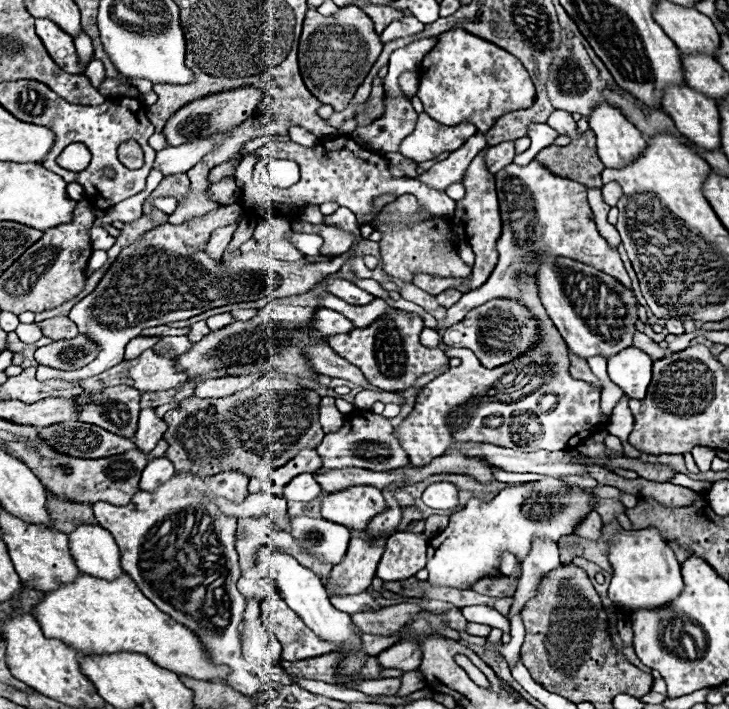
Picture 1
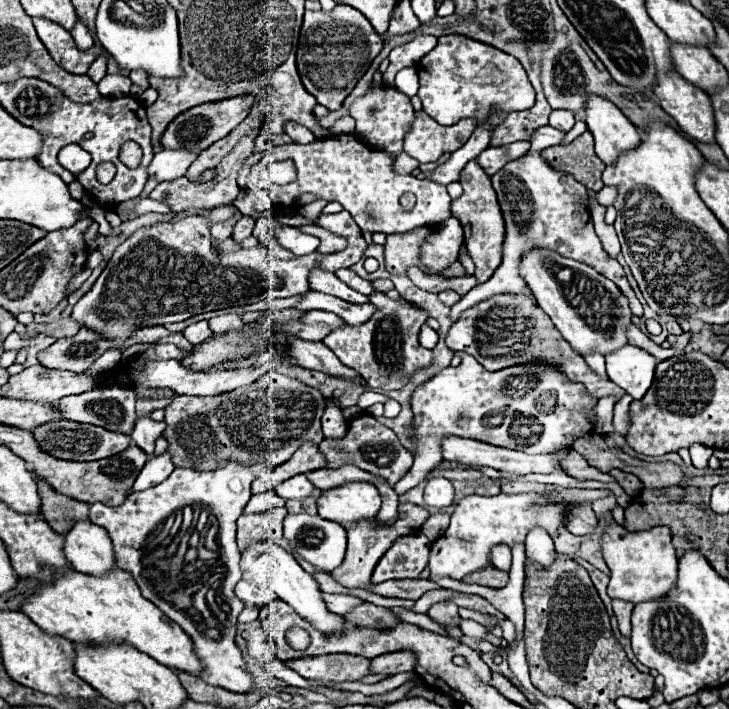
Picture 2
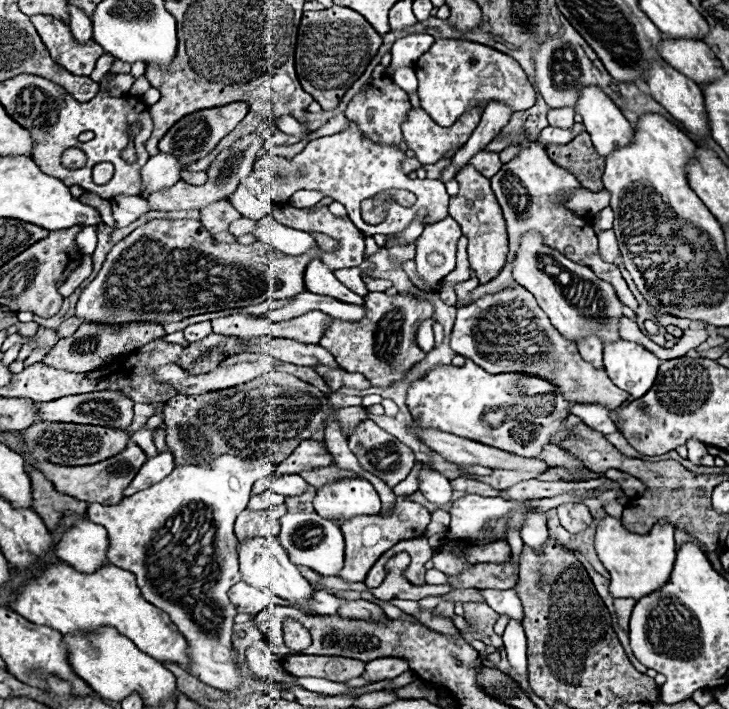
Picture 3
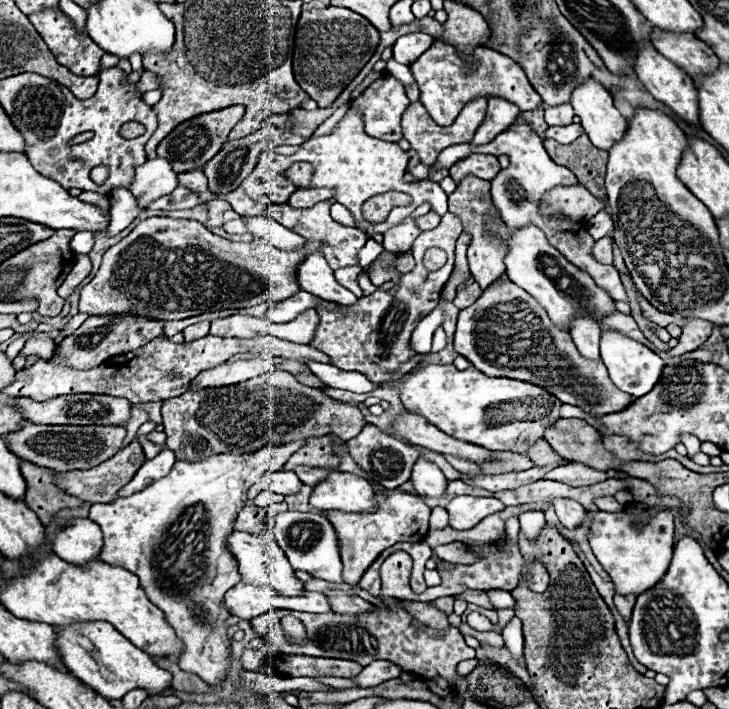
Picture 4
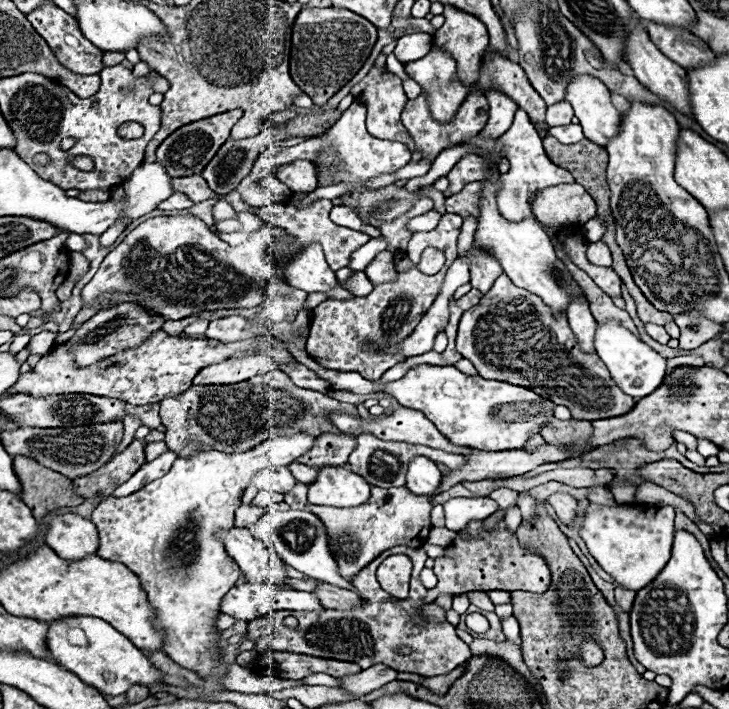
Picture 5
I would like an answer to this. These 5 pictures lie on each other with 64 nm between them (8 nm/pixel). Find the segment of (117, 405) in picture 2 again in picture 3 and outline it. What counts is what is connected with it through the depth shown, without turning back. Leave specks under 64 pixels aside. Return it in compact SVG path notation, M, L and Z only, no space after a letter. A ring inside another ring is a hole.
M90 392L88 396L64 396L48 404L38 404L38 412L46 422L74 422L74 424L94 424L104 428L126 430L132 424L134 402L122 392Z

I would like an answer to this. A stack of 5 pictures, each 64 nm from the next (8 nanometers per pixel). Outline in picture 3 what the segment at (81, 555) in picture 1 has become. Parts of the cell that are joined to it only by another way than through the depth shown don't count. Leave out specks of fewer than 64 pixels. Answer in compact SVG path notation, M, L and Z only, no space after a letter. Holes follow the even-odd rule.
M78 520L66 530L58 542L56 554L62 562L74 566L84 574L92 574L102 566L108 566L108 536L100 524L90 520Z

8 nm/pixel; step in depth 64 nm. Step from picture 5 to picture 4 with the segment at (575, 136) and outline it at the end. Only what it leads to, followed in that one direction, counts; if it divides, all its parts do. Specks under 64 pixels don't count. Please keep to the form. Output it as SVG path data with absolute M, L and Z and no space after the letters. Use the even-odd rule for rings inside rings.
M570 124L570 126L550 126L546 130L546 138L552 138L560 144L570 144L580 136L580 126Z

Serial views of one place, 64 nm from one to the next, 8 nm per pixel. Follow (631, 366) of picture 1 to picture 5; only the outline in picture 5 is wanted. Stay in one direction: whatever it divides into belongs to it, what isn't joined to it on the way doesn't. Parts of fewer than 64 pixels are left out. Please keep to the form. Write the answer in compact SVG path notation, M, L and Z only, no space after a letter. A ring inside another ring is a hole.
M616 322L598 324L596 354L604 360L604 364L610 370L612 380L616 380L620 390L634 398L644 398L652 394L664 380L666 360L658 352L654 352L648 344L644 344L640 338L636 338L634 334L630 334L626 328L622 328Z

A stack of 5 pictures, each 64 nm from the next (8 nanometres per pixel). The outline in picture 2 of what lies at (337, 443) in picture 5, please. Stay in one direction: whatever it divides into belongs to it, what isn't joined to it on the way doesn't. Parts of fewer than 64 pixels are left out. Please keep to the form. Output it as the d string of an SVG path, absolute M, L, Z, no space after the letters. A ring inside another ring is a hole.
M304 444L300 446L294 456L276 466L270 474L270 490L276 488L276 484L282 484L284 480L288 480L288 476L296 476L296 474L304 474L304 472L312 472L316 468L324 468L326 466L326 458L320 454L318 446L312 444Z

